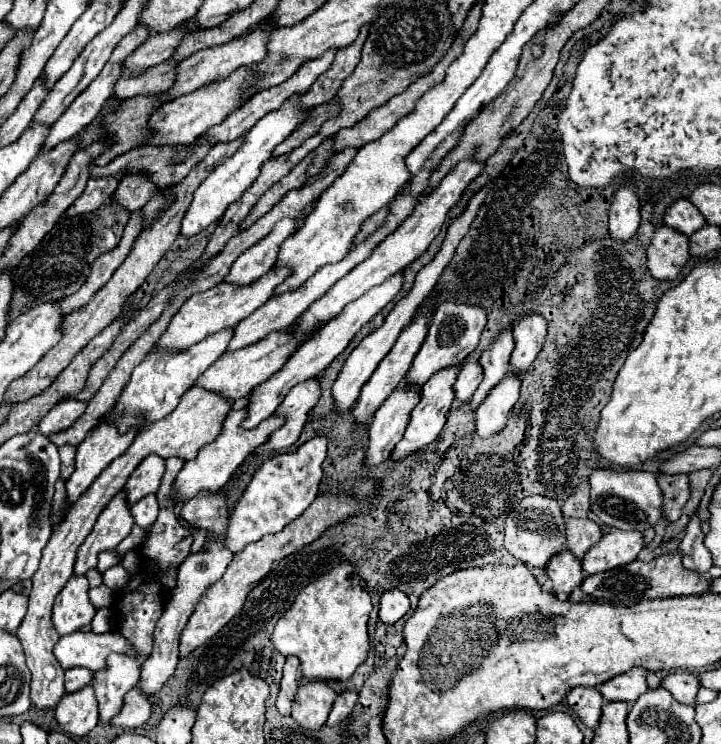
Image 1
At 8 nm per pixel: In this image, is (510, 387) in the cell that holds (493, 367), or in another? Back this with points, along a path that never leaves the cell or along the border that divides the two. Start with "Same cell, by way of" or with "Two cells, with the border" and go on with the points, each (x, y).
Two cells, with the border (475, 412), (484, 403), (486, 397), (489, 397), (490, 391), (511, 372)

